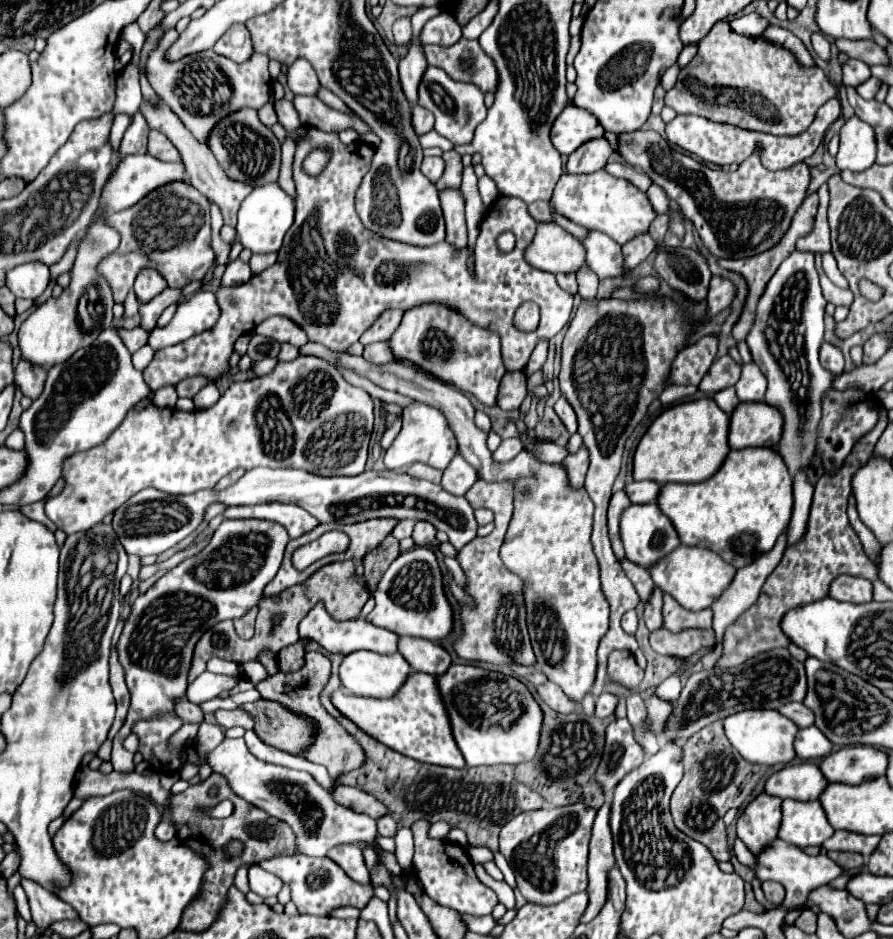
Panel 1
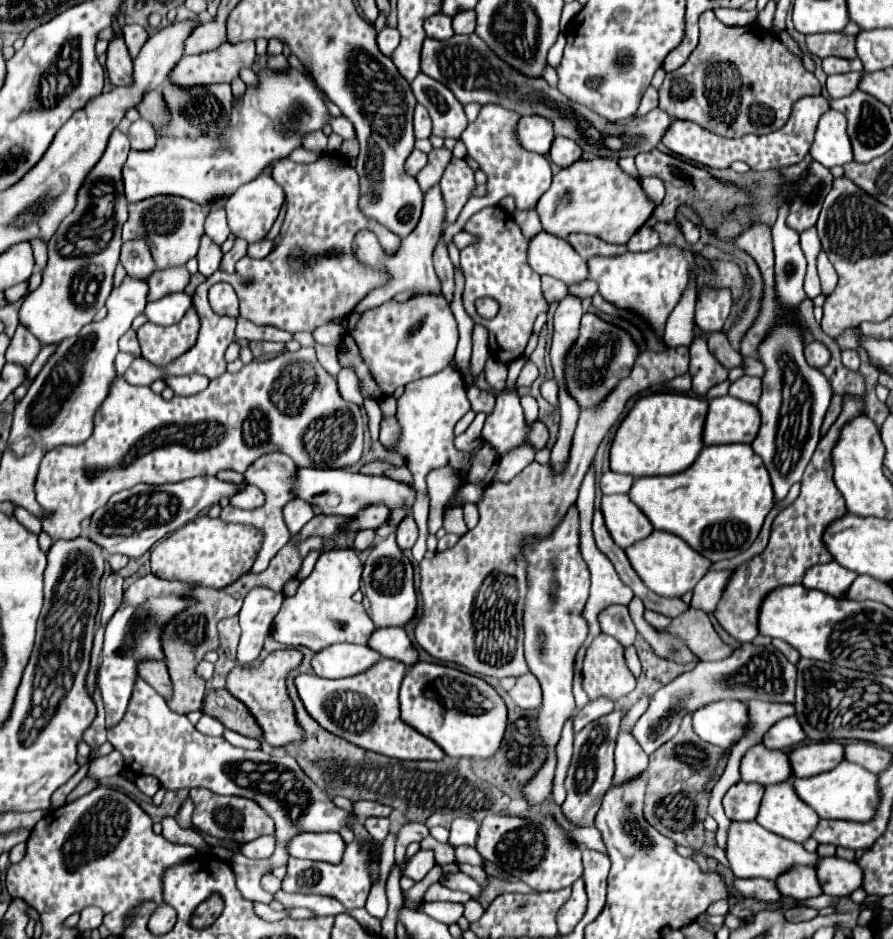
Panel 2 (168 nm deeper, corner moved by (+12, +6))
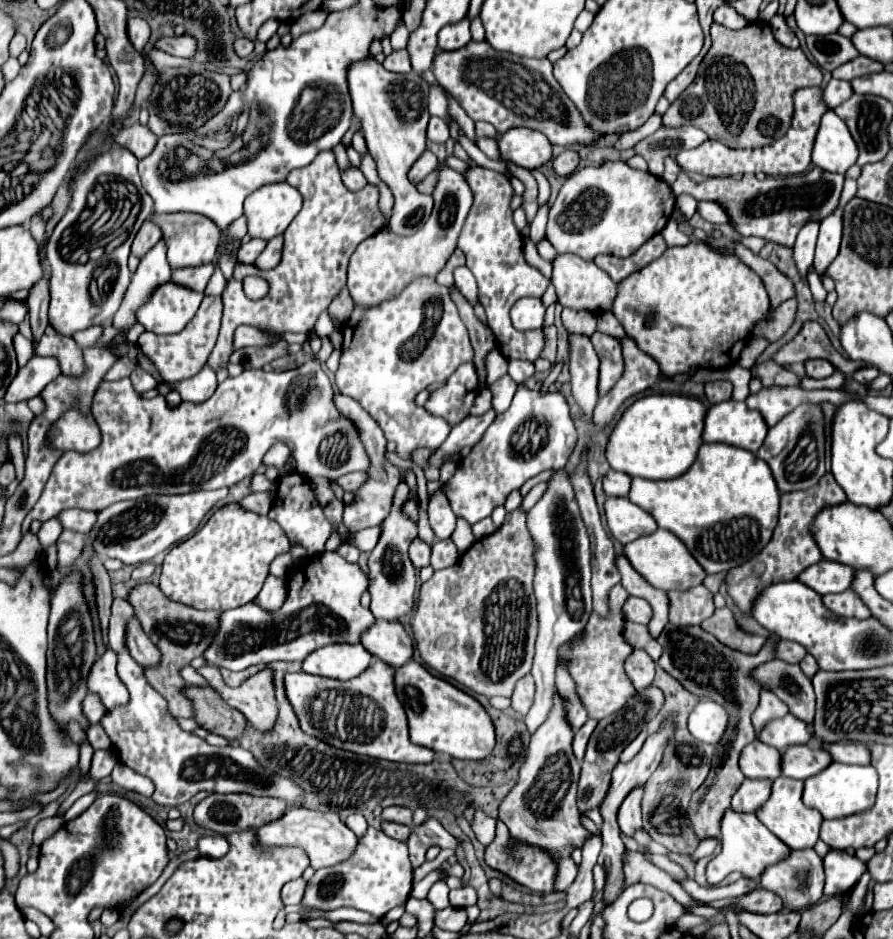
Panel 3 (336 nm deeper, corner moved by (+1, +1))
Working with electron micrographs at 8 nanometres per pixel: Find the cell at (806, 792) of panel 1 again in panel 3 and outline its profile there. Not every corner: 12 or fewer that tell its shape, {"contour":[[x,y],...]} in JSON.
{"contour":[[752,741],[740,755],[750,779],[778,779],[782,753]]}

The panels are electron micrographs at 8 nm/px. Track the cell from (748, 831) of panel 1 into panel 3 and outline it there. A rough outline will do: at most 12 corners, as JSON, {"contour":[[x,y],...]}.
{"contour":[[746,779],[732,797],[738,813],[756,813],[772,781]]}

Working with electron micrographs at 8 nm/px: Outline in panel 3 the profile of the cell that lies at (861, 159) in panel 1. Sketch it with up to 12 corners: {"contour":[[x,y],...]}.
{"contour":[[824,113],[812,163],[846,173],[858,159],[848,125]]}

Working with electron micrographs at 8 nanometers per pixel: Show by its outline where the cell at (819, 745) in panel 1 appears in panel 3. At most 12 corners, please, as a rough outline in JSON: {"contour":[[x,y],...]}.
{"contour":[[788,713],[768,723],[758,739],[786,751],[806,745],[812,733]]}

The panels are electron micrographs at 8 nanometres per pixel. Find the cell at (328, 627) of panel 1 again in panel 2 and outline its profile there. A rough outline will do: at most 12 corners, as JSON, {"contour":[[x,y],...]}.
{"contour":[[349,548],[325,552],[273,618],[273,640],[313,652],[367,644],[375,624]]}

